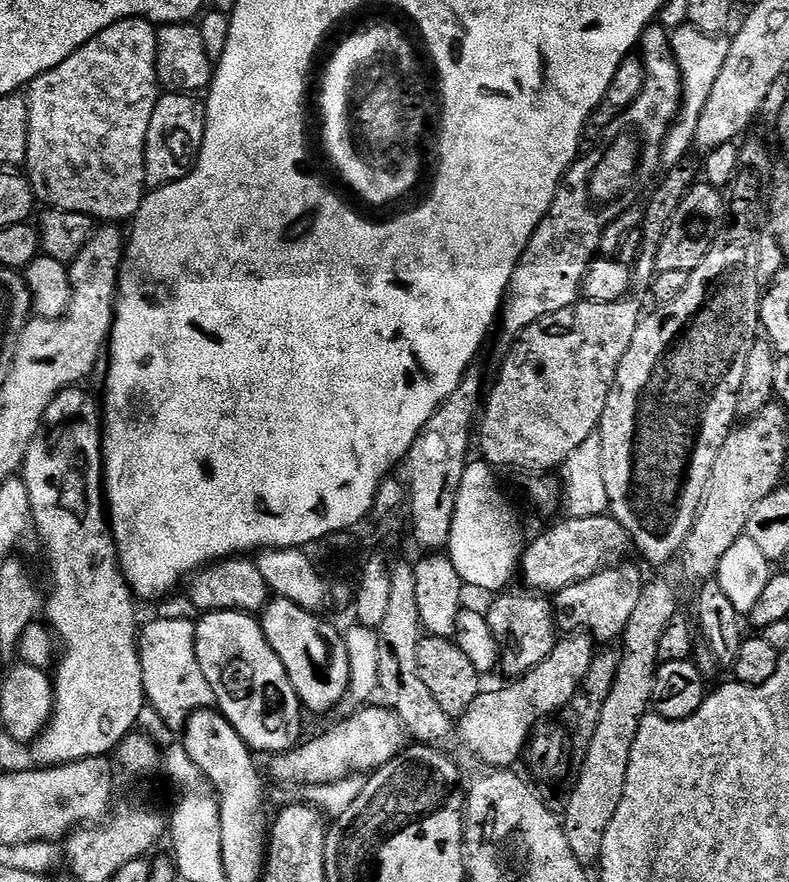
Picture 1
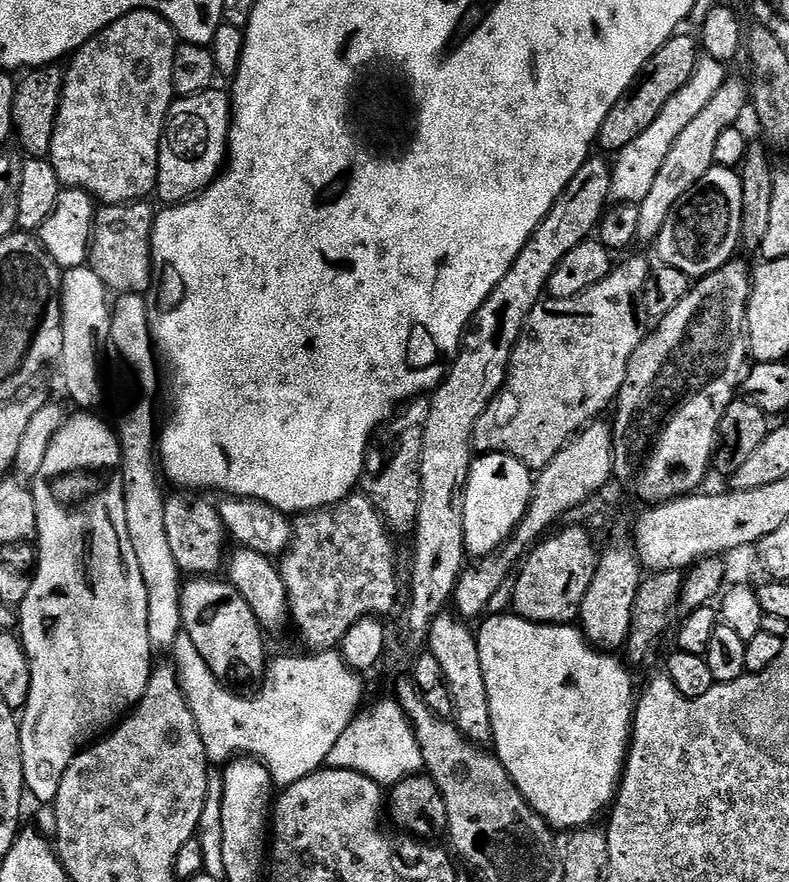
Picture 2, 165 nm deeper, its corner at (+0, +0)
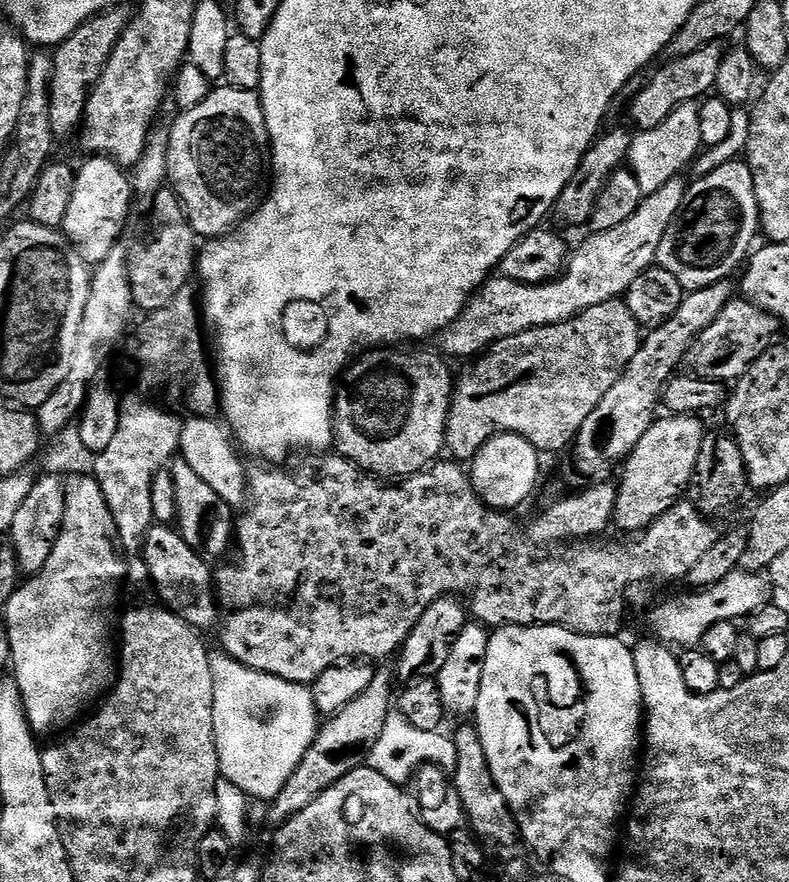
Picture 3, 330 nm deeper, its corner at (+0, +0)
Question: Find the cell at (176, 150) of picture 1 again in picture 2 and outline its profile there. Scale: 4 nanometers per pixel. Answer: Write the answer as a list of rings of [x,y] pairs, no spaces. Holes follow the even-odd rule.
[[[209,90],[202,94],[194,94],[193,96],[182,96],[172,101],[172,108],[168,111],[168,121],[164,124],[164,136],[160,140],[160,165],[158,166],[158,178],[156,179],[157,197],[161,196],[164,199],[165,205],[171,206],[186,200],[192,199],[194,196],[200,195],[205,188],[210,187],[216,181],[217,176],[222,171],[222,165],[226,160],[226,149],[228,146],[228,129],[232,127],[232,102],[227,91],[216,92],[217,90]]]

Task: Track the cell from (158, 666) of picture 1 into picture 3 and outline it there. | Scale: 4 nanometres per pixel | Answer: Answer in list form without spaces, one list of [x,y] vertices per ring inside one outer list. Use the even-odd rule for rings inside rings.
[[[223,650],[213,651],[210,655],[210,678],[214,678],[214,742],[221,777],[234,782],[234,786],[253,801],[270,802],[278,798],[290,774],[298,770],[298,762],[306,758],[306,750],[310,750],[318,731],[318,713],[311,687],[247,668]]]

